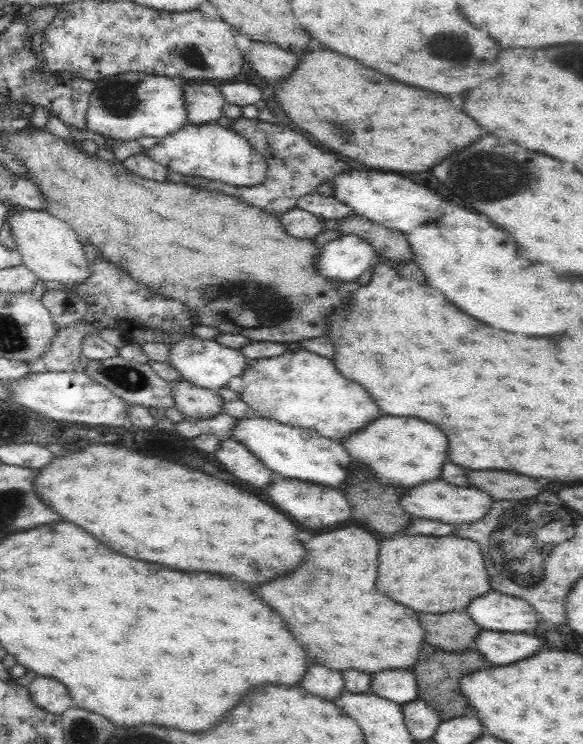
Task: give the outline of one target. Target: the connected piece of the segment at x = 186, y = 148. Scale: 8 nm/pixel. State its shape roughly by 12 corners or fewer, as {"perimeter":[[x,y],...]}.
{"perimeter":[[217,122],[186,123],[148,151],[116,141],[185,176],[235,187],[262,184],[263,156]]}

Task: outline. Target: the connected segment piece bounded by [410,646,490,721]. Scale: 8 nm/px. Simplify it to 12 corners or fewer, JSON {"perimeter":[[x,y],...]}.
{"perimeter":[[422,646],[410,671],[440,721],[466,714],[457,680],[490,664],[476,650]]}

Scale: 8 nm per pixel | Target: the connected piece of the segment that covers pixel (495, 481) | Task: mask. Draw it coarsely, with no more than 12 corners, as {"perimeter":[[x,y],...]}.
{"perimeter":[[470,470],[468,484],[492,500],[520,500],[540,492],[526,476]]}

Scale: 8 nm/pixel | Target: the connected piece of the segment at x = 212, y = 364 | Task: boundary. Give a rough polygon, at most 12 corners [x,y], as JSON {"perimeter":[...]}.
{"perimeter":[[218,340],[167,345],[182,380],[217,390],[250,360]]}

